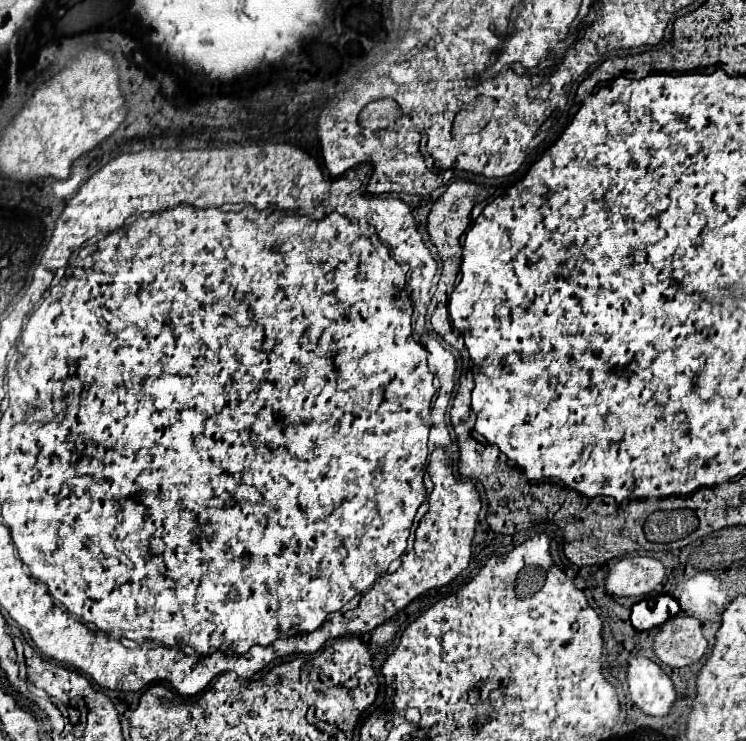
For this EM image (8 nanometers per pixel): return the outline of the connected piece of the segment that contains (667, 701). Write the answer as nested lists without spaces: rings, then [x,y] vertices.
[[[648,657],[628,659],[628,693],[646,715],[666,717],[676,703],[676,689],[658,663]]]

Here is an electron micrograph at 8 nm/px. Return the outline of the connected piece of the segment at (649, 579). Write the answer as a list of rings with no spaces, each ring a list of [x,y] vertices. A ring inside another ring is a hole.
[[[626,555],[616,561],[606,577],[606,589],[614,597],[650,595],[664,579],[664,565],[648,555]]]

